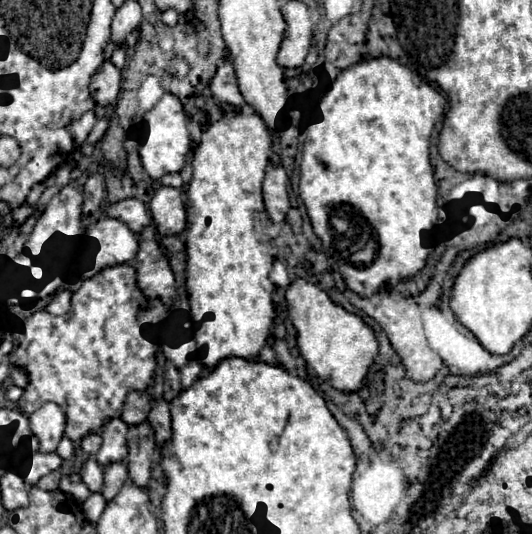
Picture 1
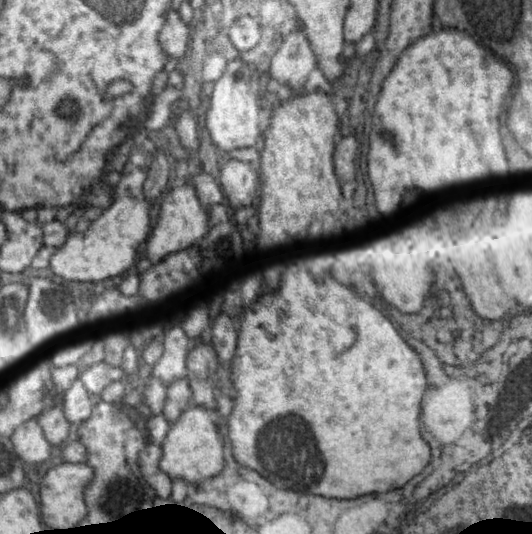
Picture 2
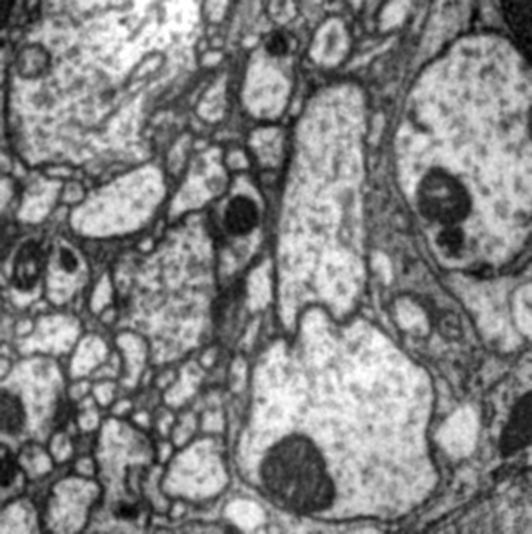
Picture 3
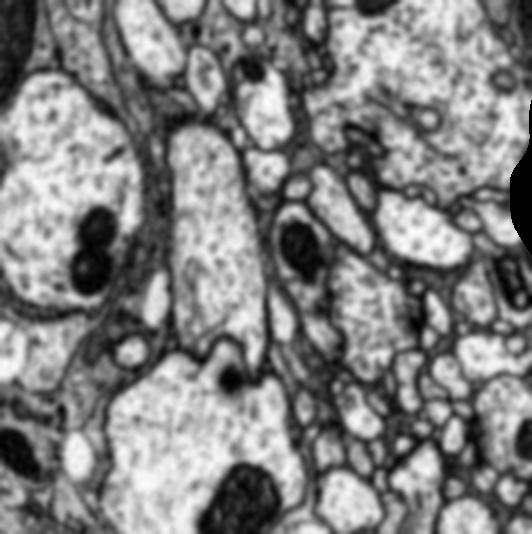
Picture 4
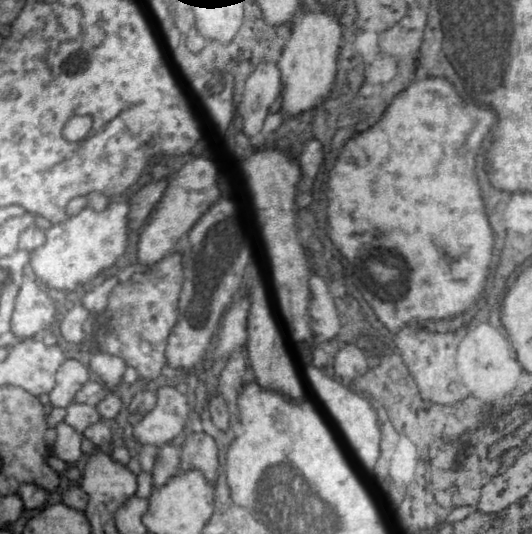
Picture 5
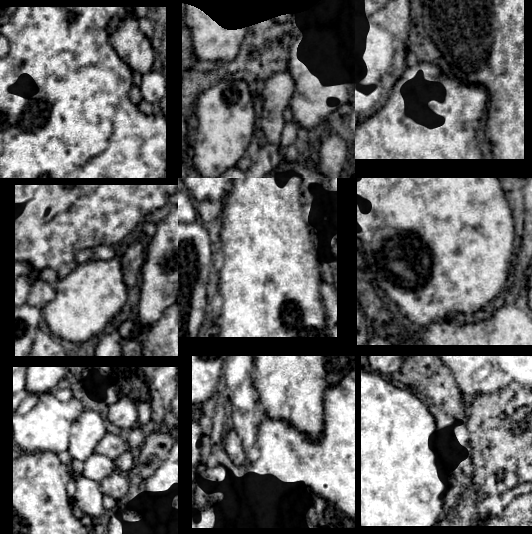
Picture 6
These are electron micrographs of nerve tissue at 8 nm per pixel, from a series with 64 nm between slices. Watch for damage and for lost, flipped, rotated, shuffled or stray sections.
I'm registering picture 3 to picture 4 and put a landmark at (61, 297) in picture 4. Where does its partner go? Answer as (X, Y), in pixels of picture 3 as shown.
(478, 266)

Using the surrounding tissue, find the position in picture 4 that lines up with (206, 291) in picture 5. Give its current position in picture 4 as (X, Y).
(310, 292)

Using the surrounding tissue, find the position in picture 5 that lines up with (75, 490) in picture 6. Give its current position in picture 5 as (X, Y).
(55, 435)

